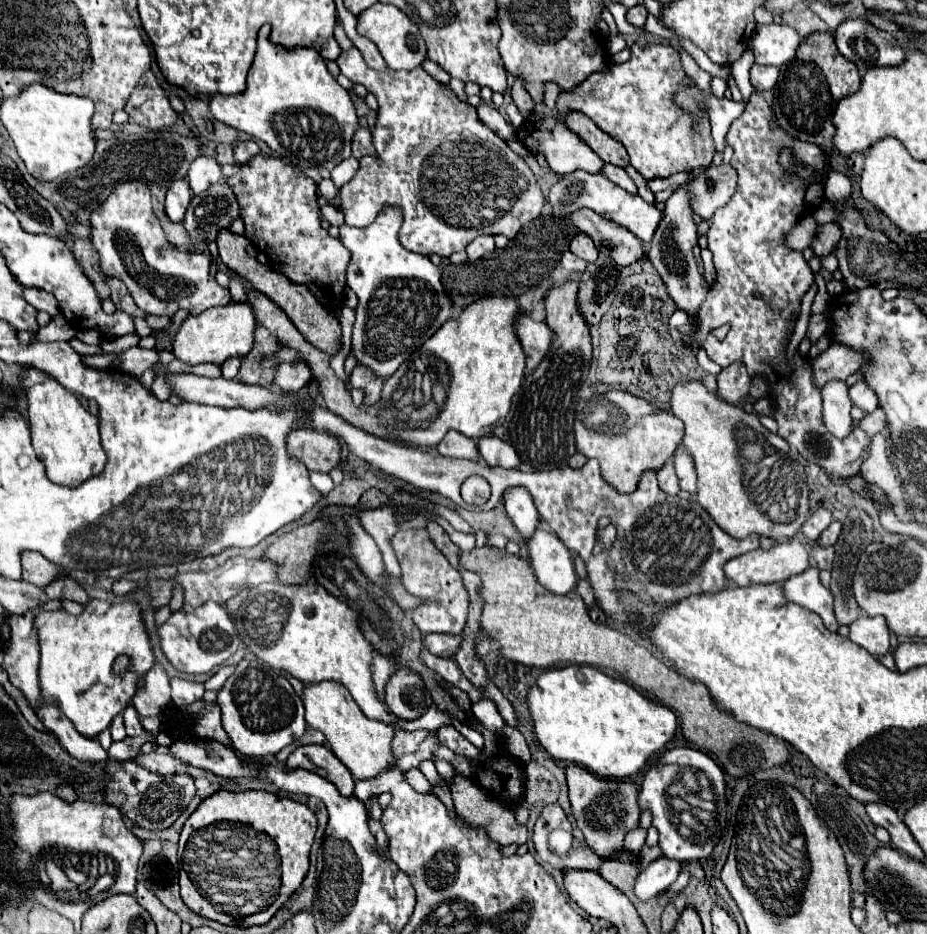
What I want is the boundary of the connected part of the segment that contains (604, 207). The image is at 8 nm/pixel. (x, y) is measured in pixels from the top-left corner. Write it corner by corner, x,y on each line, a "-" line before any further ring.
583,170
571,172
571,174
563,176
559,182
555,182
549,190
547,202
551,204
551,214
557,218
569,218
573,212
577,212
581,208
589,208
589,210
625,226
643,242
651,242
651,238
657,230
657,224
661,222
661,210
647,204
643,198
631,196
629,192
621,190
617,184
613,184
603,174
589,174

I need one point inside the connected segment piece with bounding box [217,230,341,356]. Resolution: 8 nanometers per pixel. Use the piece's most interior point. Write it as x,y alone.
319,325

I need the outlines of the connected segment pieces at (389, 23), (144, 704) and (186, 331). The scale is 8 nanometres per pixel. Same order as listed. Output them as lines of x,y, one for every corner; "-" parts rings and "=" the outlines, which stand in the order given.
381,2
373,4
365,12
361,12
357,32
361,36
367,36
371,42
375,42
375,46
379,48
381,56
385,58
391,70
413,70
421,66
423,60
427,58
427,48
419,34
417,24
413,24
413,20
409,20
409,16
405,16
405,12
401,12
397,6
389,6
=
153,666
143,678
143,686
133,696
133,706
141,716
157,716
171,702
169,678
161,666
=
231,302
227,306
217,306
209,308
199,316
189,316
179,332
175,334
175,344
173,344
173,354
177,360
185,364
217,364
221,366
227,358
243,358
245,354
251,352
253,348
253,332
257,328
257,318
253,312
253,306
249,302

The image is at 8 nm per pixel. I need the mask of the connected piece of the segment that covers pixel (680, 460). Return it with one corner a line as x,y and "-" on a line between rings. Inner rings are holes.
679,446
677,454
675,454
675,470
677,470
677,476
679,476
681,490
695,494
695,480
697,480
695,464
693,464
693,458
689,456
689,452
685,452
683,446

